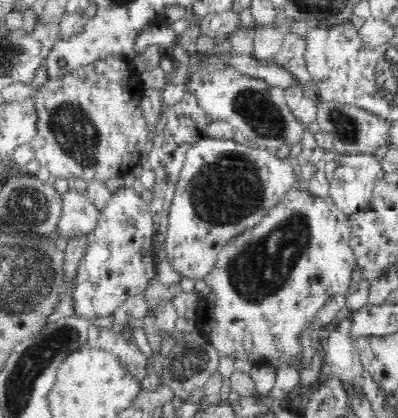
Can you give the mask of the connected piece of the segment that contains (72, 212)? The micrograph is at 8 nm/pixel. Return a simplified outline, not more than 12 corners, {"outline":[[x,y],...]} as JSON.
{"outline":[[82,187],[62,196],[56,236],[96,230],[102,212]]}

